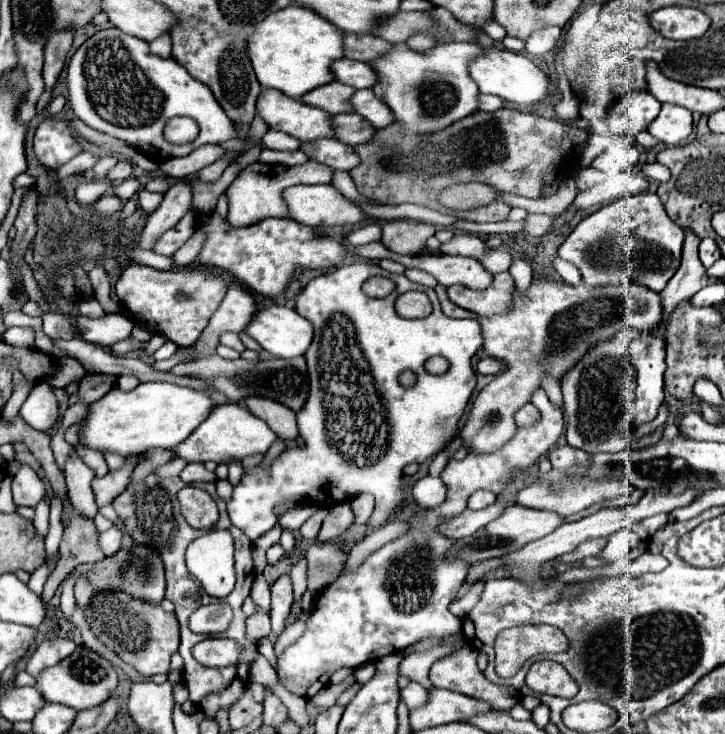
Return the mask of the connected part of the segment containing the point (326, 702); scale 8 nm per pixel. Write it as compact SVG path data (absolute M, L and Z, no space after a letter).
M350 675L344 683L338 683L338 685L328 685L326 689L322 689L322 693L318 693L314 699L310 699L310 703L312 703L314 707L328 709L328 707L332 707L332 705L336 703L336 699L342 695L344 687L346 687L346 685L350 685L350 683L354 683L354 681L356 681L356 679L354 679L354 675Z

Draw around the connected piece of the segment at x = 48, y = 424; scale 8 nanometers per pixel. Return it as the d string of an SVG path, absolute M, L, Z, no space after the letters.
M46 381L38 383L34 387L34 391L28 395L26 403L22 405L20 415L36 431L42 431L42 433L50 431L60 417L58 399L52 393L52 385Z

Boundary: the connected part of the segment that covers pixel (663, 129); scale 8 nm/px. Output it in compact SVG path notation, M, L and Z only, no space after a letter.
M662 103L660 115L652 121L648 131L666 145L680 145L692 133L692 113L674 103Z

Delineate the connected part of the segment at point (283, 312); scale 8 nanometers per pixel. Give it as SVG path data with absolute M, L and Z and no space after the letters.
M282 305L260 309L244 331L254 337L264 351L282 359L302 357L314 335L310 321Z

